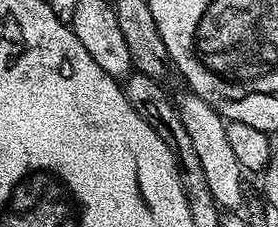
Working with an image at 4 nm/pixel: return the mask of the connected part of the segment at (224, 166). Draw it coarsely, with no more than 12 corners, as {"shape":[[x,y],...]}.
{"shape":[[176,96],[177,116],[218,207],[245,199],[227,120],[203,97]]}

